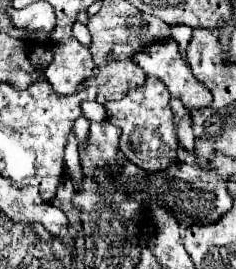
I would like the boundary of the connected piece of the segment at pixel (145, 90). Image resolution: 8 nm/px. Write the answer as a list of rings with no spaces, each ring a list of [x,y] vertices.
[[[147,75],[145,83],[137,89],[127,91],[123,99],[105,103],[107,119],[123,131],[119,149],[145,173],[165,171],[167,167],[177,163],[179,145],[175,139],[175,121],[169,107],[169,97],[171,95],[167,87],[163,87],[163,83],[159,83],[159,79],[155,79],[153,75]]]

